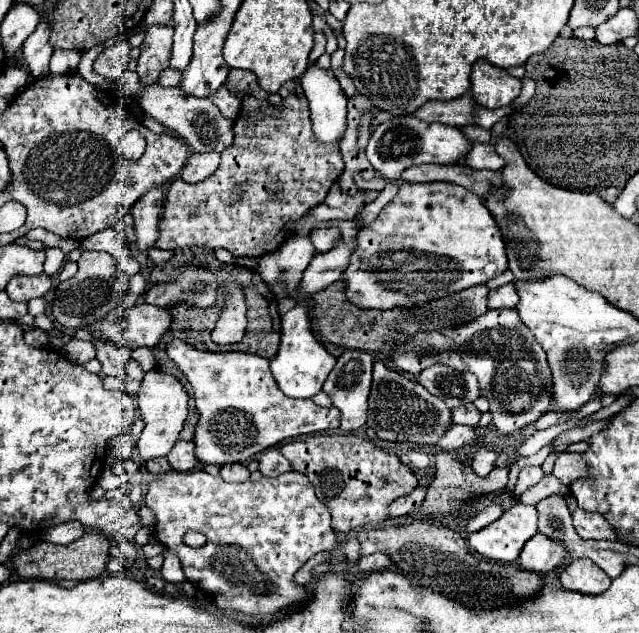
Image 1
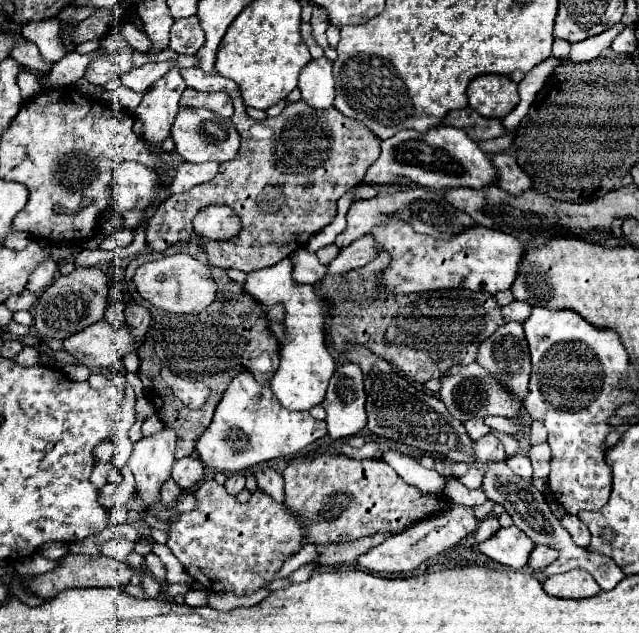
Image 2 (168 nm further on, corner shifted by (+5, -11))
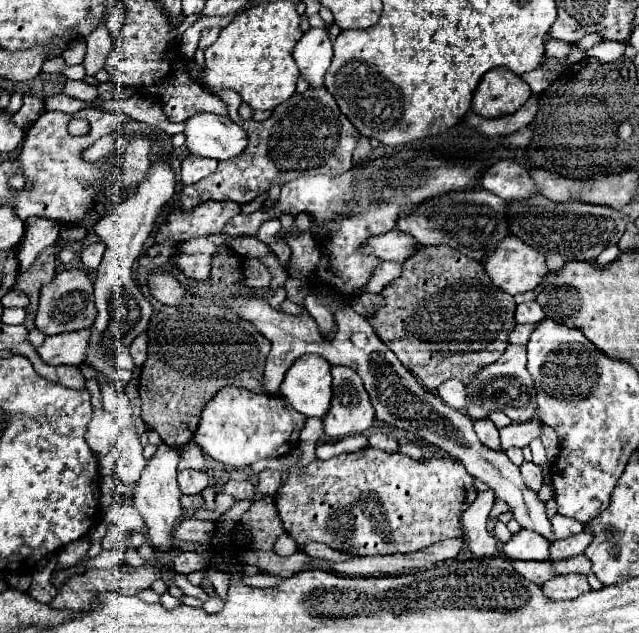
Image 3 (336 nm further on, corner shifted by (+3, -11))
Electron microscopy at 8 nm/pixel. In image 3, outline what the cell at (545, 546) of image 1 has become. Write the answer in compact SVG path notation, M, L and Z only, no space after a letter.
M582 531L578 535L574 535L572 539L552 541L550 543L550 561L562 561L562 559L570 559L570 557L584 553L590 539L592 539L592 535L588 531Z

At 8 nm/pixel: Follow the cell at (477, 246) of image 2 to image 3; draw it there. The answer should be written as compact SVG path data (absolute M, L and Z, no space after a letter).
M518 237L502 239L480 263L492 283L508 295L536 289L548 271L542 253Z

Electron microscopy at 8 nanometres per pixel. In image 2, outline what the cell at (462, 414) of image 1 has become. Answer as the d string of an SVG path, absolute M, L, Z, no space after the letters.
M476 417L476 419L470 419L470 421L466 421L464 425L466 425L466 429L468 429L468 435L470 435L472 439L482 439L484 435L488 435L488 433L490 433L490 427L486 427L484 419L480 419L480 417Z

